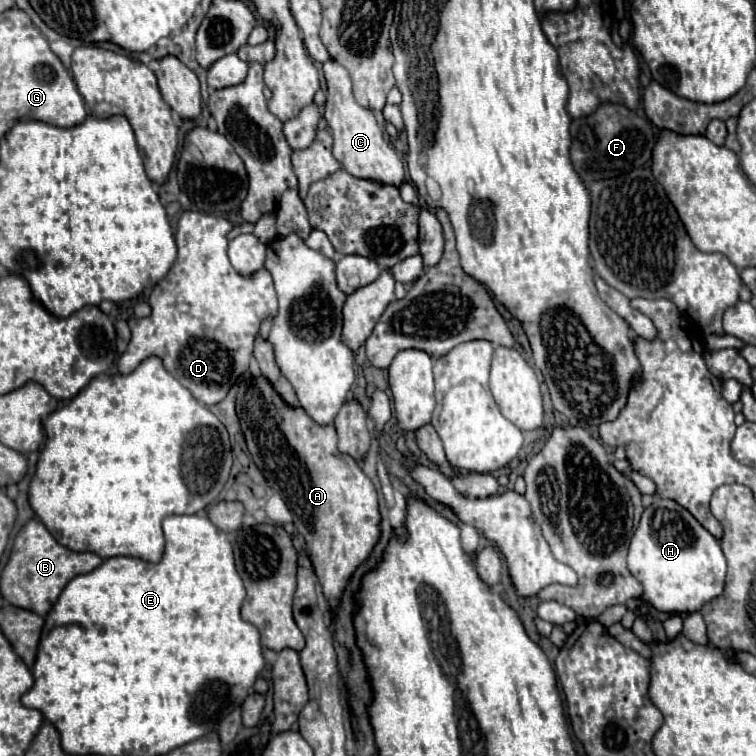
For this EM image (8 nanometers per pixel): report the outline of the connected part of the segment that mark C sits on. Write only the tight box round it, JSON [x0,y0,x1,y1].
[323,61,405,187]

